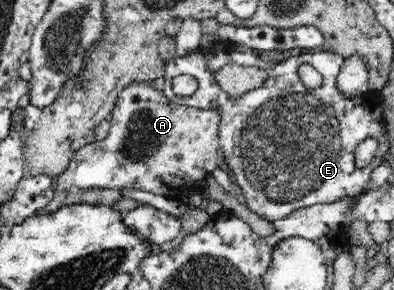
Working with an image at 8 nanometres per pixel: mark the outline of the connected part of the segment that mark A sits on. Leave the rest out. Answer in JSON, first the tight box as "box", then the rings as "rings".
{"box":[51,83,221,204],"rings":[[[135,83],[132,86],[125,87],[123,91],[120,92],[116,103],[114,104],[114,109],[112,114],[109,116],[110,119],[110,132],[105,140],[101,142],[91,142],[87,146],[79,148],[76,155],[70,160],[69,166],[61,173],[57,178],[52,180],[51,189],[55,195],[65,192],[65,194],[79,194],[81,190],[87,190],[87,188],[105,188],[105,189],[119,189],[120,187],[133,187],[135,190],[140,188],[142,191],[149,192],[155,195],[163,195],[168,198],[175,198],[177,201],[181,201],[181,204],[186,204],[189,200],[189,195],[191,193],[200,193],[201,187],[204,187],[204,180],[211,175],[213,170],[217,168],[219,164],[219,136],[221,129],[221,117],[217,114],[217,111],[213,109],[200,109],[193,108],[187,105],[177,105],[173,103],[170,98],[159,90],[153,88],[152,85],[145,83]]]}

